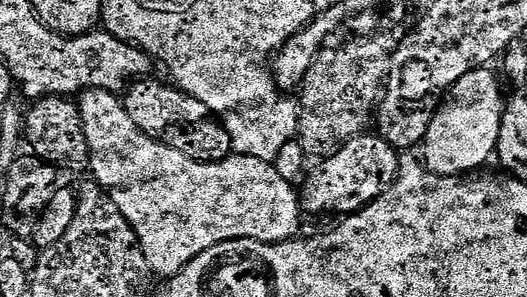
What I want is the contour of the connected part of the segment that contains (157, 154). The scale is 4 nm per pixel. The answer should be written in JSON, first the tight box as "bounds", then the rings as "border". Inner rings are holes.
{"bounds":[79,87,303,279],"border":[[[89,87],[81,95],[79,114],[83,127],[83,135],[87,139],[87,147],[89,148],[88,168],[91,170],[91,173],[93,169],[93,177],[98,181],[94,182],[113,200],[115,207],[119,207],[123,219],[127,219],[127,223],[135,231],[137,244],[147,259],[150,274],[157,276],[158,273],[161,279],[174,277],[180,269],[188,267],[191,259],[195,259],[198,255],[211,247],[215,247],[219,243],[227,243],[228,241],[258,241],[259,243],[280,245],[282,241],[291,241],[298,236],[297,228],[301,225],[303,206],[299,200],[299,193],[295,188],[294,182],[283,179],[283,175],[279,175],[276,164],[269,162],[268,165],[267,162],[260,161],[257,157],[236,157],[236,155],[230,155],[224,161],[196,161],[187,155],[183,155],[183,151],[175,151],[155,139],[143,135],[143,131],[139,131],[139,127],[135,127],[134,121],[131,120],[131,115],[125,110],[122,100],[119,97],[115,97],[117,95],[114,92],[95,90]]]}

